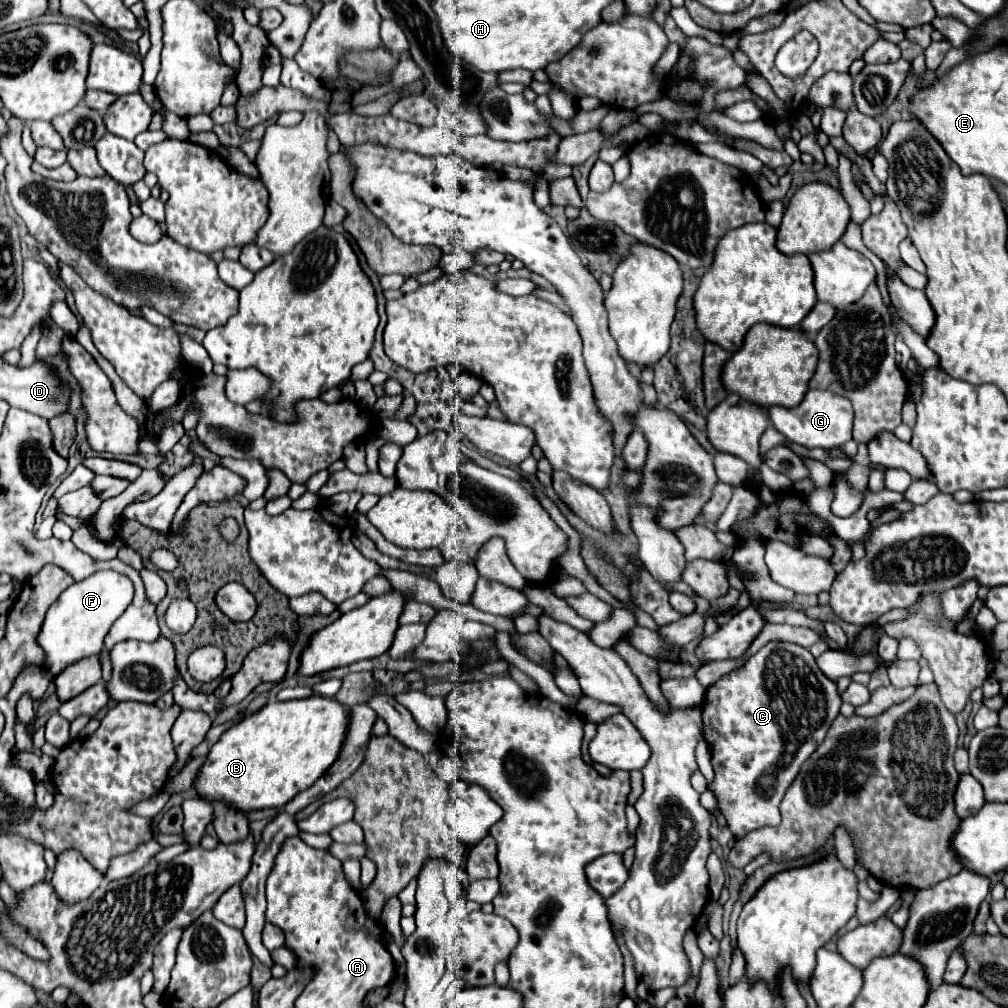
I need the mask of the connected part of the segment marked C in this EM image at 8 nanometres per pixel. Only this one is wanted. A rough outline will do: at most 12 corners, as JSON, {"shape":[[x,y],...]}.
{"shape":[[767,642],[703,700],[709,790],[735,838],[823,742],[837,684]]}

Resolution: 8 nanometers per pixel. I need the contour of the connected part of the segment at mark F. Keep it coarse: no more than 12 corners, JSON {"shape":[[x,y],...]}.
{"shape":[[111,570],[71,584],[37,644],[57,676],[95,656],[133,600]]}

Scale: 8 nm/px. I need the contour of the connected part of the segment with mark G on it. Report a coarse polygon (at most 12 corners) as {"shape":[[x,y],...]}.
{"shape":[[809,390],[795,408],[773,406],[773,426],[805,448],[851,440],[847,398]]}

